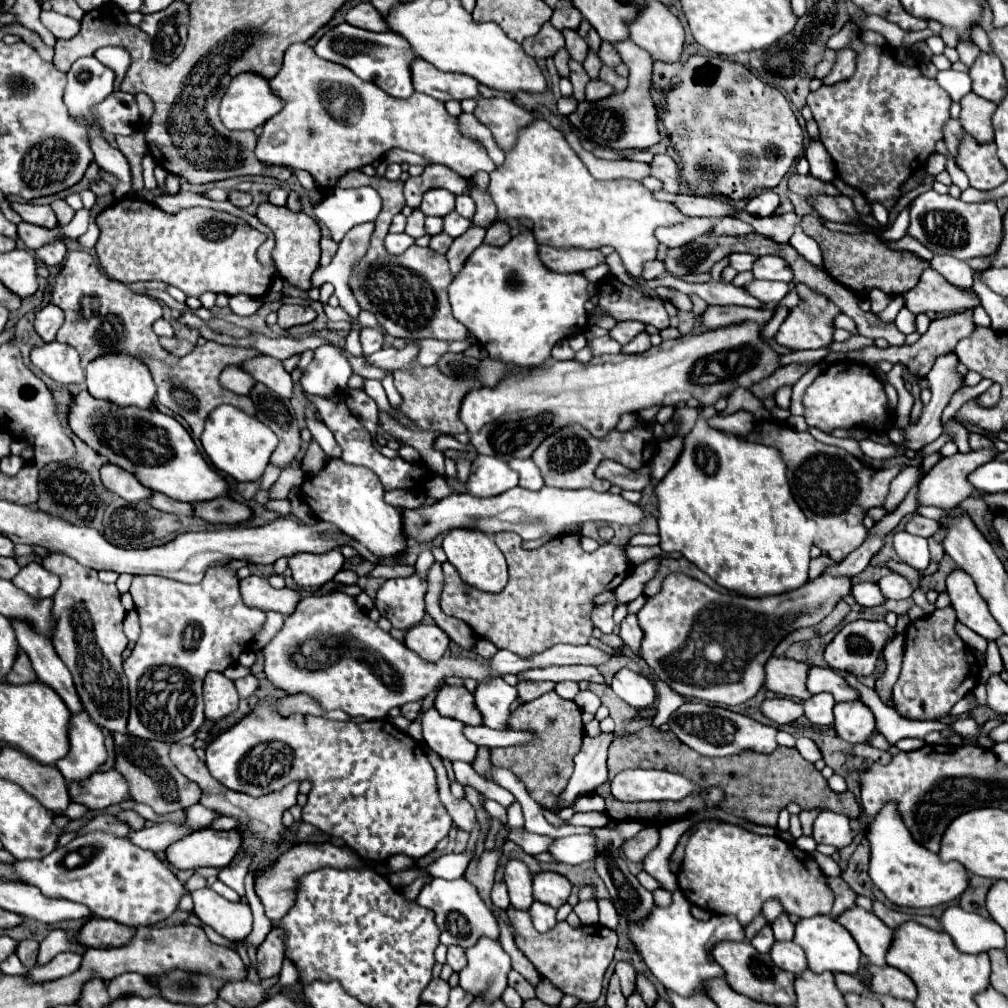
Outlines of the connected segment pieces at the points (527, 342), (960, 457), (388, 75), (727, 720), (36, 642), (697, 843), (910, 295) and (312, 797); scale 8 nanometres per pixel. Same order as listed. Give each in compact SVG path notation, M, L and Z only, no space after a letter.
M532 232L518 234L504 246L480 244L466 264L460 268L458 276L448 286L448 296L452 312L458 322L462 322L470 334L480 342L490 358L502 360L504 364L536 366L550 358L550 350L556 342L584 330L588 326L588 314L584 304L588 302L588 278L584 274L560 274L546 268L538 256L538 244Z
M972 450L968 454L958 452L940 460L918 484L918 506L938 506L942 510L956 508L974 492L966 476L978 466L990 462L994 454L996 450Z
M340 24L332 30L328 30L320 42L314 46L316 54L324 60L344 64L352 72L356 72L362 80L368 80L376 86L380 86L384 92L388 92L394 98L408 98L414 92L412 78L410 78L410 64L416 60L408 40L404 36L398 36L396 32L370 32L364 28L356 28L352 24Z
M686 702L682 708L678 708L670 720L666 722L666 728L672 730L686 746L696 750L702 756L732 756L740 754L744 750L754 750L760 754L772 754L778 748L776 734L778 730L772 726L764 726L748 716L730 712L720 706L708 706L702 702Z
M14 620L12 626L16 630L20 648L28 654L32 668L38 674L38 680L42 680L46 686L50 686L54 692L58 692L58 696L64 700L64 704L68 706L68 710L72 714L78 714L80 710L84 710L82 702L78 700L78 692L74 688L72 676L70 676L68 668L62 664L62 660L58 658L58 654L54 652L52 642L40 634L32 632L28 624Z
M698 822L686 842L678 886L696 906L716 914L732 914L742 926L750 924L768 900L778 900L786 914L800 918L830 914L834 904L828 878L810 854L796 850L778 836L760 836L726 822Z
M928 268L922 276L916 288L910 292L904 292L904 306L912 314L920 312L958 312L966 308L980 306L980 298L972 290L954 288L950 282L946 282L938 272Z
M274 696L260 698L250 714L246 714L244 718L240 718L228 730L220 732L216 736L216 740L206 746L206 764L208 764L210 774L218 782L222 782L224 786L228 786L230 790L244 792L244 794L250 794L250 796L262 796L262 794L270 794L270 792L282 790L286 784L290 784L294 780L296 782L310 782L312 784L312 790L308 794L308 804L302 810L302 820L308 822L308 824L312 824L312 826L316 826L318 830L322 830L322 832L326 832L330 836L336 836L336 838L344 840L346 846L350 846L362 858L368 858L368 860L374 860L374 862L382 862L382 860L386 860L386 858L390 858L394 854L406 854L406 856L412 856L412 858L422 858L428 852L432 852L434 846L442 838L448 836L450 826L452 826L452 818L450 818L446 806L440 802L438 784L436 784L436 772L434 772L432 764L428 762L428 756L426 756L424 750L422 750L422 754L416 754L418 752L418 742L414 742L408 734L404 734L402 730L398 730L389 720L370 720L362 724L354 724L352 721L326 720L326 718L306 716L306 714L290 714L290 716L284 718L284 716L278 714L278 710L274 708L274 704L278 704L278 698L274 698Z

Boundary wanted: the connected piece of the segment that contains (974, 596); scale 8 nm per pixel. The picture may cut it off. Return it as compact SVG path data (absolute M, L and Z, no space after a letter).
M960 568L952 570L946 578L946 592L958 614L958 620L986 640L996 640L1002 634L998 622L990 616L990 610L976 590L974 580Z

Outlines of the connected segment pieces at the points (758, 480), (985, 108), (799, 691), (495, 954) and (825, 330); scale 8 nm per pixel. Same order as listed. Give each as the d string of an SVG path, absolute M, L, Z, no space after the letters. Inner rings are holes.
M704 416L684 436L684 448L672 470L656 484L660 548L664 552L680 552L692 564L702 568L716 584L748 594L752 598L776 596L800 588L808 580L810 548L818 524L810 522L790 494L786 464L776 448L740 440L734 434L716 430Z
M974 92L966 94L962 98L962 112L960 112L960 122L962 128L974 136L980 144L988 144L994 140L994 126L992 126L992 116L996 104L990 100L984 100L976 96Z
M770 656L770 662L766 662L766 680L764 688L768 688L774 694L782 694L788 698L810 698L810 692L806 690L806 672L808 664L802 664L798 660L790 658L776 658Z
M482 936L472 948L466 950L468 966L460 972L460 986L474 996L484 994L490 1000L500 998L506 988L506 976L512 970L510 956L500 940Z
M796 284L796 292L800 296L800 304L794 306L788 314L788 318L782 322L776 340L782 346L794 348L794 350L806 350L806 348L824 348L832 342L834 334L834 316L840 314L840 308L836 304L830 304L826 296L818 296L816 292L810 292L806 284Z

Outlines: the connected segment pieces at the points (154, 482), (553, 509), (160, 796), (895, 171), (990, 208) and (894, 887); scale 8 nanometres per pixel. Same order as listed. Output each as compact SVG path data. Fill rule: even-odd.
M82 390L74 396L68 424L72 432L90 448L106 456L108 462L134 474L146 488L154 492L162 492L174 500L192 504L228 496L226 480L208 466L188 430L178 420L158 412L156 408L118 408L110 402L96 400L88 394L88 390Z
M544 486L538 492L526 488L512 488L500 496L492 498L476 498L470 494L450 494L434 504L424 504L414 510L402 510L402 532L406 538L414 538L418 542L432 542L440 532L448 532L452 528L476 528L486 534L496 534L502 530L516 532L524 540L540 540L544 536L560 536L566 528L576 524L592 522L618 522L618 524L636 524L644 516L642 506L630 504L618 494L600 494L594 490L558 490Z
M114 734L114 742L116 742L116 770L128 780L130 796L136 802L148 804L156 814L166 814L174 810L184 810L200 800L202 792L198 784L182 776L182 772L178 772L170 762L166 742L142 740L130 734Z
M854 40L852 48L858 52L856 74L850 80L820 86L810 92L808 106L820 128L820 140L836 162L840 178L858 188L868 202L878 200L890 210L900 198L900 184L918 170L918 166L926 166L928 156L934 152L934 144L942 138L942 124L950 120L952 100L948 92L944 92L936 80L926 78L918 66L898 64L890 48L864 46L860 40Z
M928 190L910 202L910 236L918 238L934 254L950 254L960 260L992 254L1000 244L1002 214L996 202L968 204L950 194L938 194Z
M886 802L878 816L866 826L866 838L870 842L870 878L896 906L932 908L948 904L968 886L968 872L962 864L940 862L938 854L914 842L894 802Z

